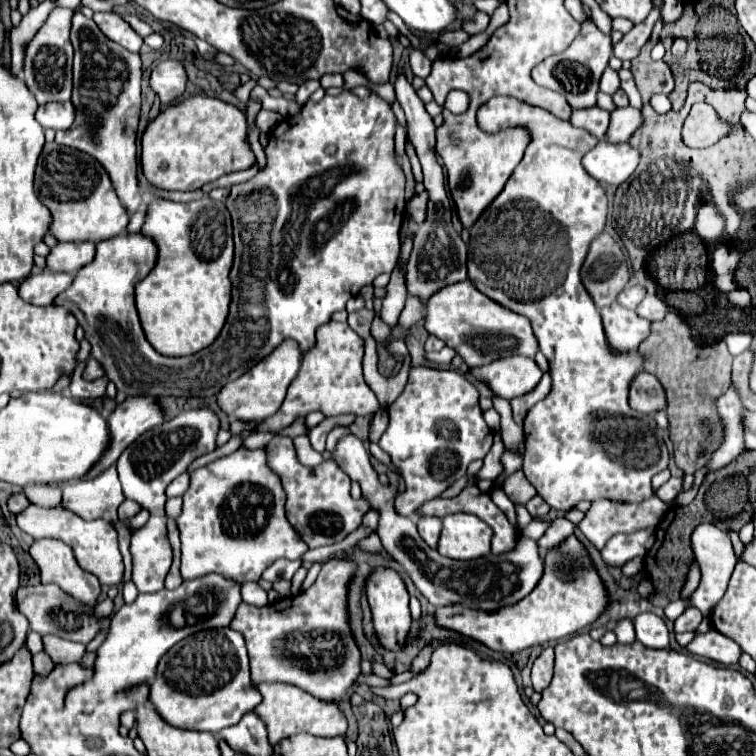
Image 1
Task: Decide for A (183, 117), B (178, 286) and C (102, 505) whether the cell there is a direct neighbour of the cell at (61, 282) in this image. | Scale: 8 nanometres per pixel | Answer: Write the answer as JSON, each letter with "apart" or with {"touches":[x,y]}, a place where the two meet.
{"A":"apart","B":"apart","C":"apart"}

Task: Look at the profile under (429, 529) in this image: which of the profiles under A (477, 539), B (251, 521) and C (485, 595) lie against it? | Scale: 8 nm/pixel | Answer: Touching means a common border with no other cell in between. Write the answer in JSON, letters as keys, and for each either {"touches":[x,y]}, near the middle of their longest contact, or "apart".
{"A":{"touches":[440,532]},"B":"apart","C":{"touches":[420,535]}}

